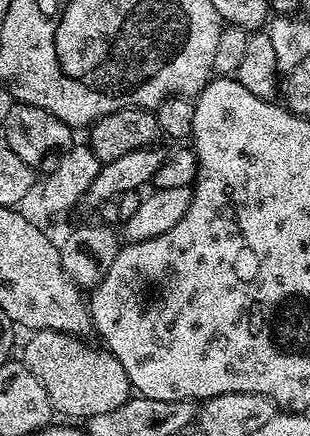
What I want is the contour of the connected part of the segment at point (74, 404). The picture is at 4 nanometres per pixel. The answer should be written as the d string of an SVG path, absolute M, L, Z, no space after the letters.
M39 330L30 338L32 339L26 344L21 360L38 377L40 384L47 391L48 399L51 400L54 411L58 415L69 416L71 418L68 419L71 420L77 420L73 418L88 420L92 415L111 412L112 409L119 408L119 405L131 397L133 389L126 370L108 349L93 348L85 344L85 340L76 335L59 333L54 330Z

